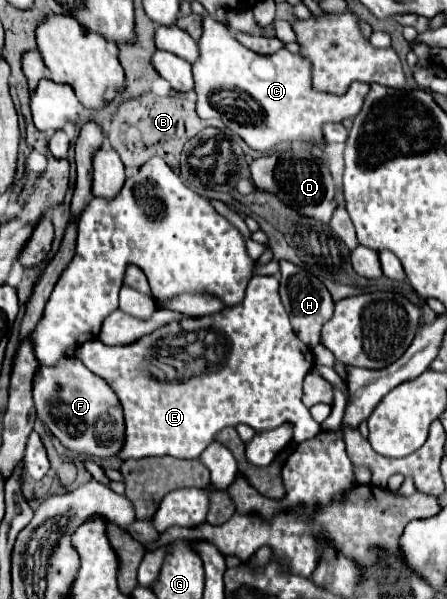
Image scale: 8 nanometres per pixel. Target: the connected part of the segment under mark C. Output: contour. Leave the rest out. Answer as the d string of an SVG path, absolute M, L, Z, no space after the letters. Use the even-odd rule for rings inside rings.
M213 17L203 19L203 35L199 39L199 59L193 63L193 79L197 93L197 115L201 119L221 119L231 131L235 131L251 149L269 151L281 141L305 141L309 145L323 143L323 123L327 121L343 121L347 117L355 117L363 107L363 99L369 93L367 83L355 81L347 95L329 95L319 93L311 87L311 63L301 55L289 53L287 49L279 49L273 55L259 55L243 47L235 41L229 29L215 21ZM249 99L255 103L255 111L249 111Z

